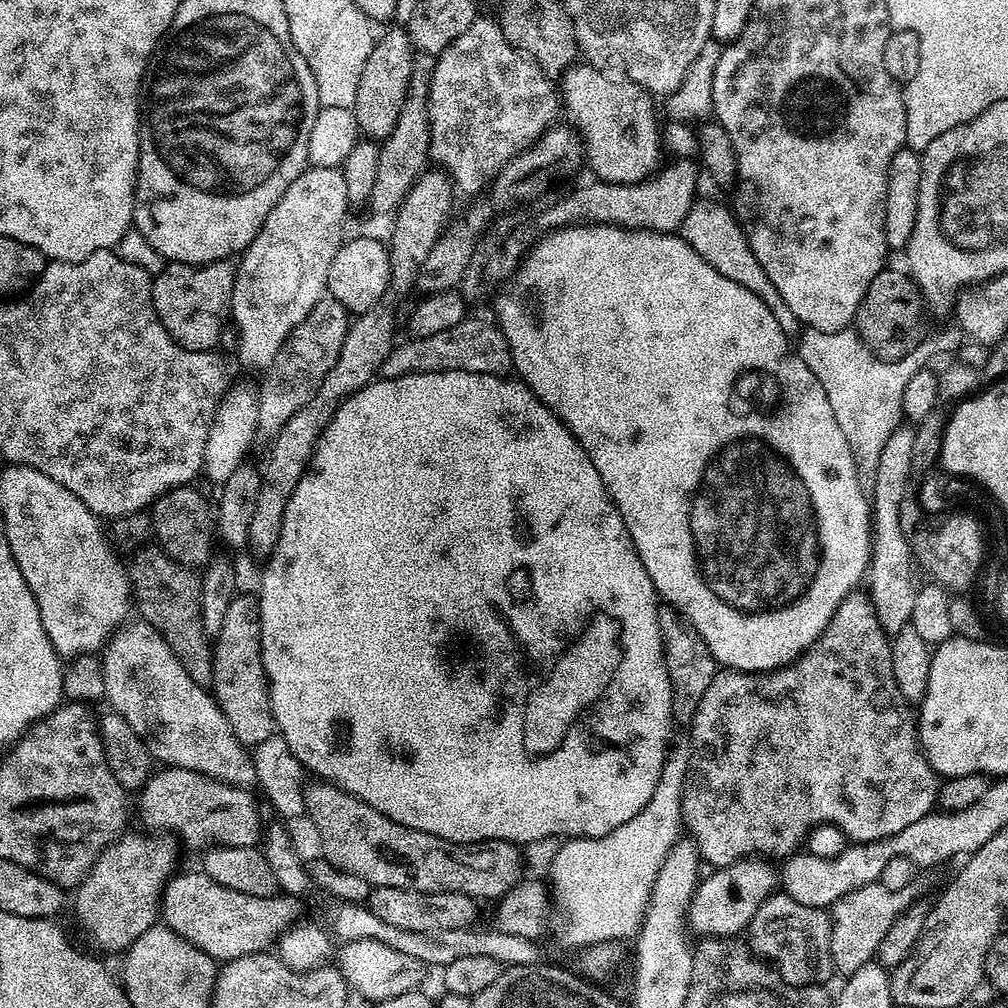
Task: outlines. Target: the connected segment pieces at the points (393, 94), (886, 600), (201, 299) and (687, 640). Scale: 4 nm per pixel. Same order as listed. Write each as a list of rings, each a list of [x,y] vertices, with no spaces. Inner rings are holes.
[[[403,27],[386,29],[373,43],[370,58],[366,58],[366,66],[362,66],[362,74],[358,78],[354,109],[356,127],[367,139],[383,142],[394,130],[394,122],[398,122],[398,114],[402,114],[402,106],[406,103],[413,55],[412,43]]]
[[[899,426],[890,434],[886,447],[882,449],[882,458],[878,458],[874,490],[870,493],[872,555],[866,573],[866,591],[872,597],[878,622],[889,634],[901,632],[903,628],[909,627],[915,596],[922,587],[921,573],[900,521],[902,502],[910,494],[908,479],[913,479],[914,476],[910,460],[913,455],[914,434],[915,427],[912,426]]]
[[[231,259],[213,264],[165,263],[152,282],[152,305],[178,346],[195,352],[211,352],[217,347],[219,335],[230,320],[236,269]]]
[[[672,605],[658,608],[659,634],[663,640],[664,664],[671,682],[671,710],[675,723],[689,725],[698,705],[706,694],[706,689],[716,676],[718,665],[705,640],[692,629],[691,625],[676,611]]]

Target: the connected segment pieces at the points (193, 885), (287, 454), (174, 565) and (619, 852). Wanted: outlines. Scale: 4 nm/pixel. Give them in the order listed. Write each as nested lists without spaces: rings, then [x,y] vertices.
[[[203,870],[182,872],[173,875],[164,886],[159,911],[162,923],[217,962],[271,949],[281,934],[303,917],[300,915],[304,912],[305,901],[299,896],[273,894],[255,897],[219,885]]]
[[[437,168],[425,169],[409,189],[393,217],[395,220],[387,247],[390,278],[385,293],[378,298],[378,302],[374,302],[374,306],[370,306],[370,310],[359,313],[349,323],[346,338],[342,342],[342,350],[338,350],[338,362],[330,366],[330,374],[322,378],[322,386],[318,386],[314,398],[310,398],[310,402],[306,402],[306,406],[302,406],[302,410],[298,410],[298,414],[294,414],[294,418],[290,418],[290,422],[282,426],[276,439],[271,441],[269,448],[272,449],[269,450],[268,457],[260,468],[258,506],[254,506],[254,518],[250,518],[248,527],[247,547],[257,557],[271,556],[282,534],[282,518],[286,502],[290,502],[290,494],[294,494],[298,482],[308,469],[318,438],[326,430],[330,418],[334,418],[341,400],[350,398],[350,394],[362,390],[377,379],[382,362],[386,362],[394,346],[392,335],[398,331],[396,323],[398,306],[405,303],[409,292],[411,294],[415,289],[418,270],[422,268],[427,255],[442,234],[448,220],[448,217],[446,218],[448,210],[452,206],[452,192],[454,193],[452,181]]]
[[[159,546],[140,548],[130,560],[130,579],[135,607],[140,607],[139,619],[164,635],[164,641],[174,650],[174,658],[182,662],[182,670],[208,688],[212,683],[212,650],[210,637],[204,632],[200,605],[201,577],[193,569],[170,558]]]
[[[691,735],[678,736],[671,741],[668,753],[664,755],[662,774],[658,774],[658,786],[654,786],[654,794],[650,794],[650,802],[641,812],[634,814],[630,822],[622,822],[618,830],[610,830],[610,834],[602,834],[598,838],[578,836],[565,839],[561,843],[564,845],[553,854],[546,880],[550,885],[550,904],[554,912],[556,908],[556,940],[562,947],[581,950],[607,940],[628,942],[639,932],[663,859],[682,832],[682,790],[694,745]]]

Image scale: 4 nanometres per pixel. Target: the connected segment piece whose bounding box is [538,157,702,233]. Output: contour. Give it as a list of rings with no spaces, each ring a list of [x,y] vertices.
[[[679,157],[672,166],[665,165],[652,177],[634,184],[591,181],[548,207],[538,222],[551,230],[578,224],[614,224],[621,228],[646,229],[651,232],[677,231],[698,198],[699,163],[691,157]]]

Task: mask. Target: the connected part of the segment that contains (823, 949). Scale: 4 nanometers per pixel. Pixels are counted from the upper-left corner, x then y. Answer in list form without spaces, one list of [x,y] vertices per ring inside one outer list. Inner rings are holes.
[[[773,894],[758,906],[758,914],[754,914],[746,929],[746,940],[760,959],[767,960],[780,973],[781,980],[801,988],[810,983],[827,985],[827,980],[834,976],[831,933],[832,918],[825,909],[802,906],[794,898]]]

